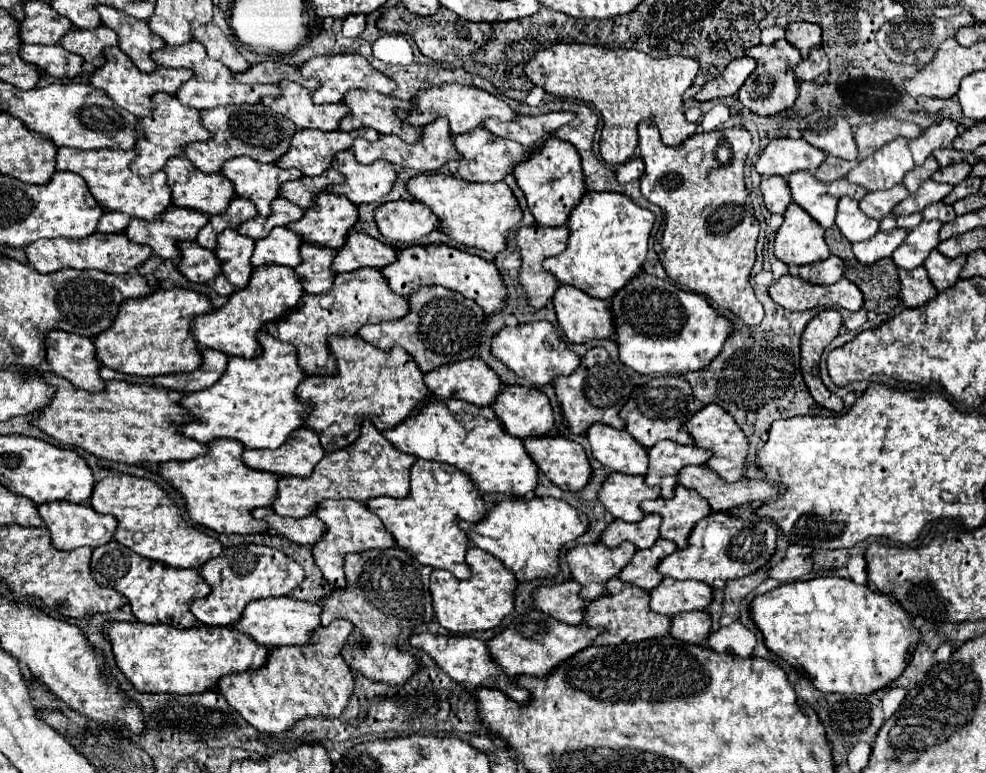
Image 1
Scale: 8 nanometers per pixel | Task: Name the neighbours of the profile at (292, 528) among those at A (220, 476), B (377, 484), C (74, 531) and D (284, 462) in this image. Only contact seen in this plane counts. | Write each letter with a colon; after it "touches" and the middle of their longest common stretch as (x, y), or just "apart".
A: touches (258, 519)
B: touches (288, 516)
C: apart
D: apart

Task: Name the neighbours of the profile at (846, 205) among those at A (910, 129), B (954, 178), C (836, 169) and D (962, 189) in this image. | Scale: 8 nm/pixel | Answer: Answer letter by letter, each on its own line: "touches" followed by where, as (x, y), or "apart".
A: apart
B: apart
C: apart
D: apart

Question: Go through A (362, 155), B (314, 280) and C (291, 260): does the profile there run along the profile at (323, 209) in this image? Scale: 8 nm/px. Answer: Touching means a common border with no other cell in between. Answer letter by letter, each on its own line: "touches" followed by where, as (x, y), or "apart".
A: apart
B: touches (320, 245)
C: touches (295, 233)

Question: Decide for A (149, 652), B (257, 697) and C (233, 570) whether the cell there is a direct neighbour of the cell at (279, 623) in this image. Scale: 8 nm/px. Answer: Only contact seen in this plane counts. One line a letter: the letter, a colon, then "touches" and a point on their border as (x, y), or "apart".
A: touches (249, 637)
B: touches (297, 644)
C: touches (257, 599)

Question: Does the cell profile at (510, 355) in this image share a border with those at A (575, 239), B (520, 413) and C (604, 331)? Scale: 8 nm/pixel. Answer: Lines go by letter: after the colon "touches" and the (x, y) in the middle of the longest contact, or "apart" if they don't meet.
A: apart
B: touches (533, 386)
C: touches (561, 334)

